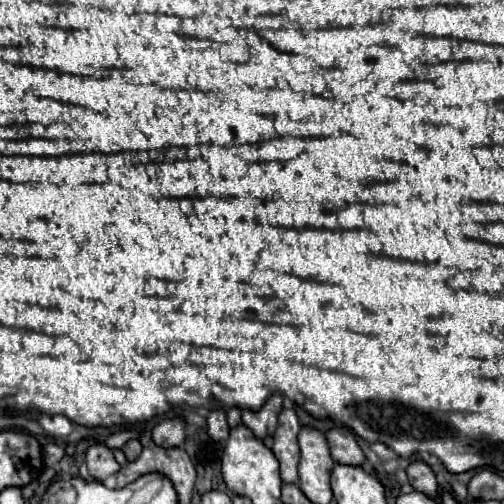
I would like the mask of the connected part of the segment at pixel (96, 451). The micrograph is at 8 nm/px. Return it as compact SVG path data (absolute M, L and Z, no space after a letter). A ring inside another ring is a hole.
M95 443L87 449L85 463L87 463L87 469L89 469L89 477L105 484L109 477L116 476L121 469L119 463L115 461L111 449L101 445L101 443Z

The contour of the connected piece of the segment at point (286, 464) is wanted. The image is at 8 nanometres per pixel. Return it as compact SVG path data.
M283 409L279 413L279 425L273 435L273 447L271 447L271 451L279 461L279 473L283 483L295 483L299 479L297 477L297 463L299 463L297 435L299 435L299 421L295 411Z

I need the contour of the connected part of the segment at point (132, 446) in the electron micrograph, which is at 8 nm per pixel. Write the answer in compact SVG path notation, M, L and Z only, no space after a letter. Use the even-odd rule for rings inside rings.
M131 439L121 447L121 451L125 453L127 461L135 461L135 457L139 457L139 453L141 453L141 443L137 439Z

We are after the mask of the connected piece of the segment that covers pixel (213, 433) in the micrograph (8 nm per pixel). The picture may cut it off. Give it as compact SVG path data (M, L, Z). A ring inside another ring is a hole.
M221 409L211 411L207 417L207 433L215 443L223 443L229 437L229 425L227 425L227 417Z

